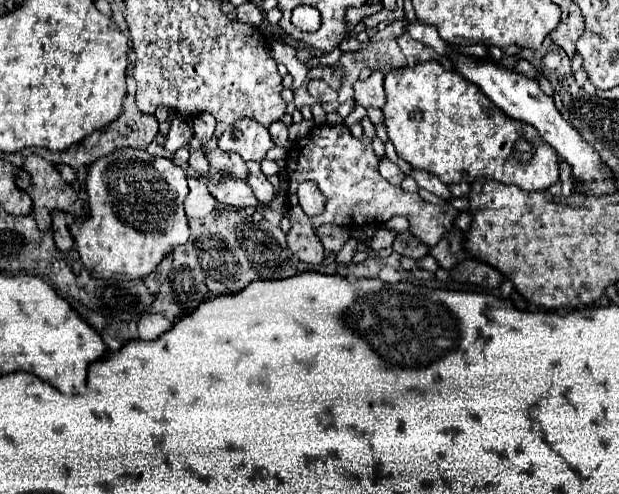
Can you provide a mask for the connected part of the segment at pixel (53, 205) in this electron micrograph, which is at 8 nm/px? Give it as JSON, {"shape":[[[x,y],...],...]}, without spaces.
{"shape":[[[29,155],[23,163],[23,169],[29,173],[33,183],[33,217],[41,231],[49,229],[53,209],[85,215],[85,203],[79,199],[75,189],[61,179],[53,163],[39,155]]]}

